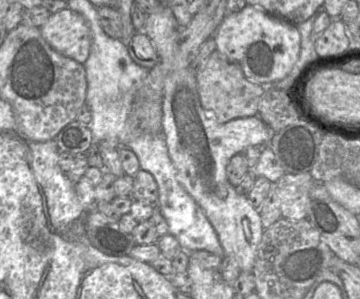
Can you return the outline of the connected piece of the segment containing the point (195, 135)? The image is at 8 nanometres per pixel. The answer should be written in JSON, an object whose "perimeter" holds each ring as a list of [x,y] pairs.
{"perimeter":[[[190,67],[174,71],[166,78],[162,113],[162,135],[178,181],[213,225],[225,255],[234,258],[241,271],[252,272],[265,229],[258,210],[228,180],[226,167],[234,155],[247,147],[269,144],[275,132],[258,116],[217,122],[201,105],[195,71]]]}

